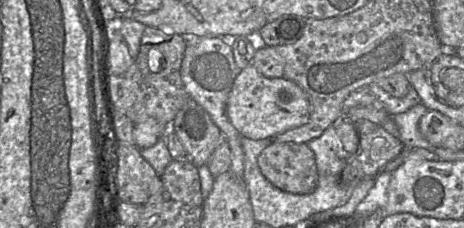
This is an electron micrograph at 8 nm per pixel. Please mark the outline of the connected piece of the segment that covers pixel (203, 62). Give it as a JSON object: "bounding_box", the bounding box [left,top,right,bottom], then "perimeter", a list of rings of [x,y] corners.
{"bounding_box":[180,34,244,178],"perimeter":[[[193,34],[183,35],[187,47],[181,64],[180,75],[188,96],[202,106],[217,125],[223,138],[226,138],[231,151],[230,172],[237,178],[243,178],[244,152],[241,144],[242,135],[231,124],[226,106],[236,76],[239,74],[235,63],[232,46],[226,44],[220,37],[197,37]]]}

